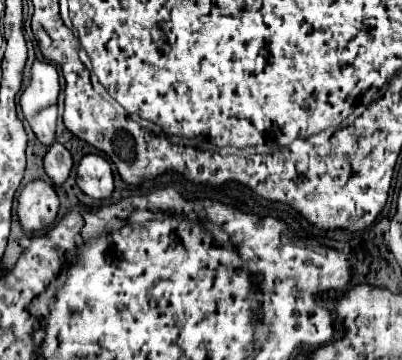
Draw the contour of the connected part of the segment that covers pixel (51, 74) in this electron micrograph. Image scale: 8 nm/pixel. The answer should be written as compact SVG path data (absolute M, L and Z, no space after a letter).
M35 61L31 67L31 79L27 89L21 93L23 115L29 117L47 105L55 105L59 95L59 75L53 63Z

